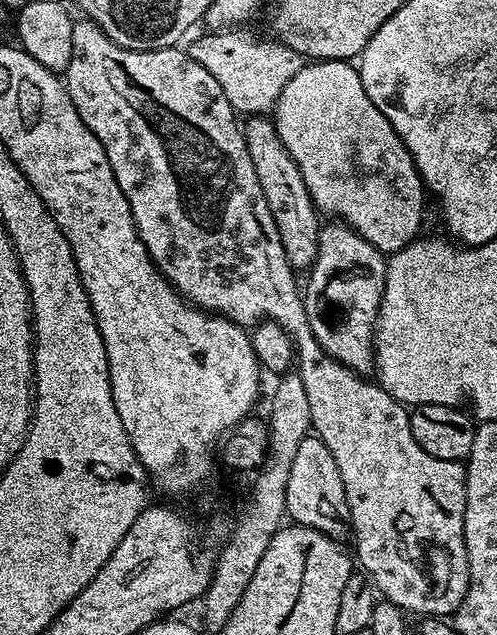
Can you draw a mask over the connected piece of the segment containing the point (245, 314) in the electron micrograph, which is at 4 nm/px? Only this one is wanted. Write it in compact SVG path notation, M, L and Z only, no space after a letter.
M85 18L75 19L74 22L74 33L72 34L72 62L68 62L64 73L64 83L66 86L66 93L72 98L72 106L76 106L76 114L80 114L80 118L84 122L84 126L88 126L88 130L92 130L92 134L96 134L96 138L100 138L100 146L104 146L104 154L108 154L108 162L112 166L112 174L116 174L116 182L120 186L120 190L124 190L124 198L128 198L128 206L132 210L132 218L136 222L136 230L138 231L138 237L144 242L144 246L148 250L148 254L152 258L152 262L158 268L159 272L162 273L162 277L170 283L179 294L182 295L183 300L197 306L201 311L208 312L211 314L217 314L225 316L226 319L231 320L233 324L241 324L243 326L253 326L263 318L265 318L271 324L278 324L289 334L291 340L294 342L294 350L296 353L296 371L300 374L300 382L304 382L304 390L308 394L308 410L312 410L312 418L310 419L313 431L318 437L324 442L324 446L328 446L328 450L332 450L332 458L336 458L336 467L340 470L340 482L344 482L344 490L346 491L346 501L350 507L350 527L352 529L353 539L358 539L358 556L356 552L356 560L362 563L361 571L365 575L369 576L375 589L385 599L391 600L396 606L400 606L403 613L411 614L410 612L419 612L419 617L425 618L427 616L436 616L439 618L450 618L453 617L454 613L457 612L459 606L464 602L466 597L466 591L470 585L470 563L468 562L468 554L466 553L466 539L464 538L464 506L466 505L466 466L461 460L445 460L444 458L432 458L432 454L428 454L428 450L424 450L424 446L420 446L420 442L416 442L416 438L412 438L412 426L410 425L410 414L407 405L401 404L401 402L394 397L392 394L388 394L383 390L381 384L377 382L371 382L369 384L365 375L353 372L348 366L344 366L340 362L336 362L323 350L320 346L320 342L316 342L316 334L312 334L312 326L308 326L308 314L306 313L306 302L303 293L300 291L300 284L294 281L296 276L296 269L291 266L288 262L288 258L284 254L284 246L280 242L280 230L276 226L276 222L272 219L272 210L268 210L268 198L264 198L264 190L260 186L260 178L256 178L256 170L252 166L252 158L248 158L248 146L246 145L246 139L242 137L242 129L240 127L239 117L236 115L233 106L228 102L228 98L225 97L224 90L216 82L216 78L212 76L200 66L199 63L194 62L188 54L178 46L172 48L161 48L160 50L148 50L147 52L133 52L127 48L120 47L119 44L113 44L108 37L100 30L100 26L96 26L92 20Z

